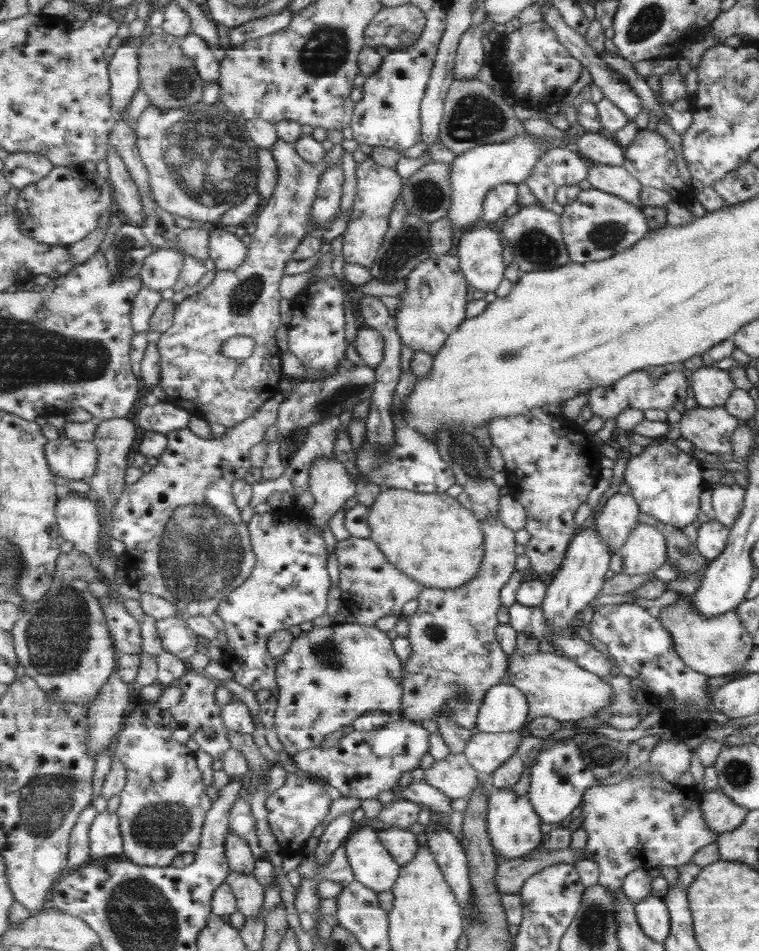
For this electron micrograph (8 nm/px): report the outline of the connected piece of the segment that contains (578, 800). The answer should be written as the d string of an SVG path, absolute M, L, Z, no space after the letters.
M572 738L562 739L562 742L558 742L540 754L532 770L530 799L545 823L560 825L566 818L572 817L572 812L583 804L586 791L596 783L596 779L598 778L594 770L582 756L580 744L575 744Z

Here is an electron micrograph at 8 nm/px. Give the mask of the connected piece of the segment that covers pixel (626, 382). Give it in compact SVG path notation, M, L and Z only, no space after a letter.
M680 369L665 373L663 376L652 376L646 370L632 372L625 379L619 380L613 386L594 388L589 397L589 406L593 414L606 420L618 418L628 408L646 411L659 409L668 412L676 410L676 404L685 403L692 396L688 376Z

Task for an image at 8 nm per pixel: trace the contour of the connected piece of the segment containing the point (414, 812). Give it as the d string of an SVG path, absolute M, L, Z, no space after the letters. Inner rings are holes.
M394 799L386 804L376 817L386 824L386 828L398 828L412 832L412 827L421 820L424 807L410 799Z

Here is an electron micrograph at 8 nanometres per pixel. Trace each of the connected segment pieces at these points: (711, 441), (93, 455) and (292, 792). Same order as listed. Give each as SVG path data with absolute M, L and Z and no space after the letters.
M724 407L686 410L678 423L681 436L696 448L727 458L732 452L730 437L742 422L726 412Z
M66 435L49 442L47 447L47 457L56 476L74 481L83 480L88 484L91 484L93 479L97 476L97 469L101 458L100 449L96 442L92 440L73 440Z
M304 772L288 773L284 786L268 795L269 823L274 837L280 845L282 855L301 853L314 830L331 814L332 796L324 788L326 781L311 779Z

